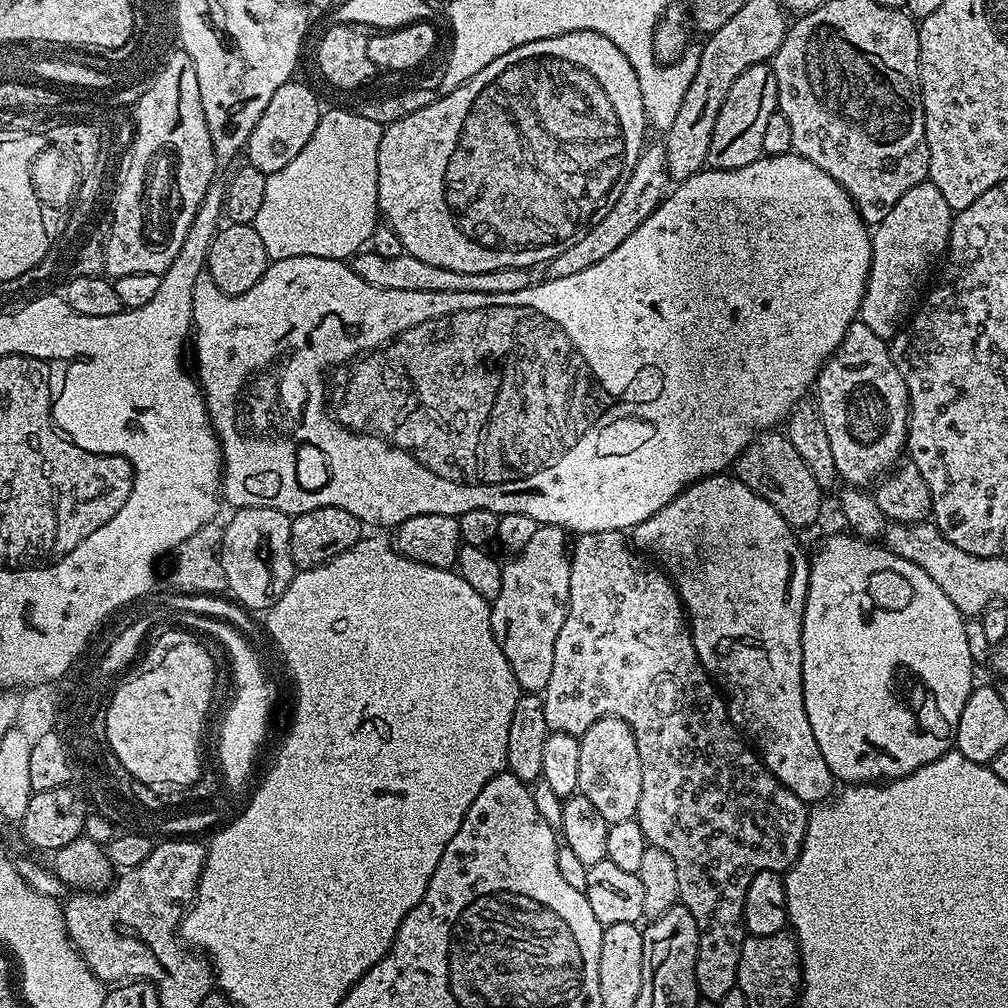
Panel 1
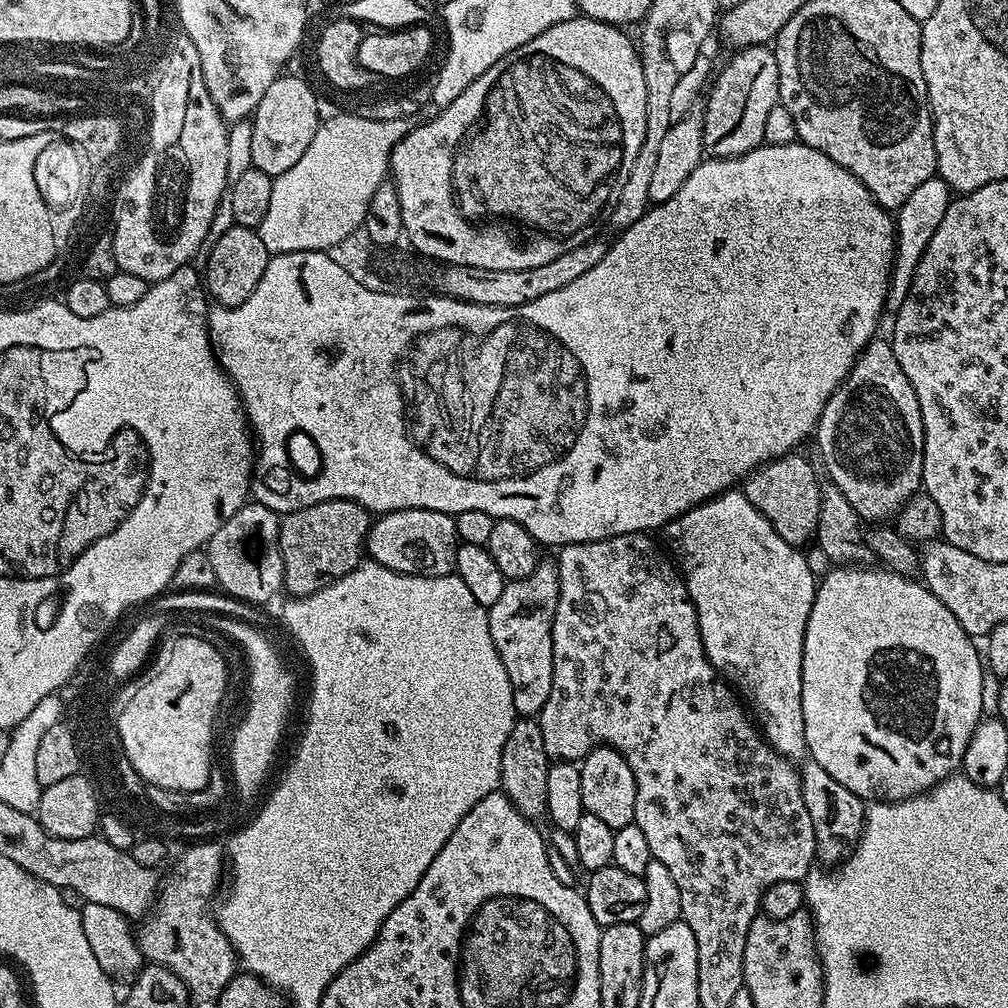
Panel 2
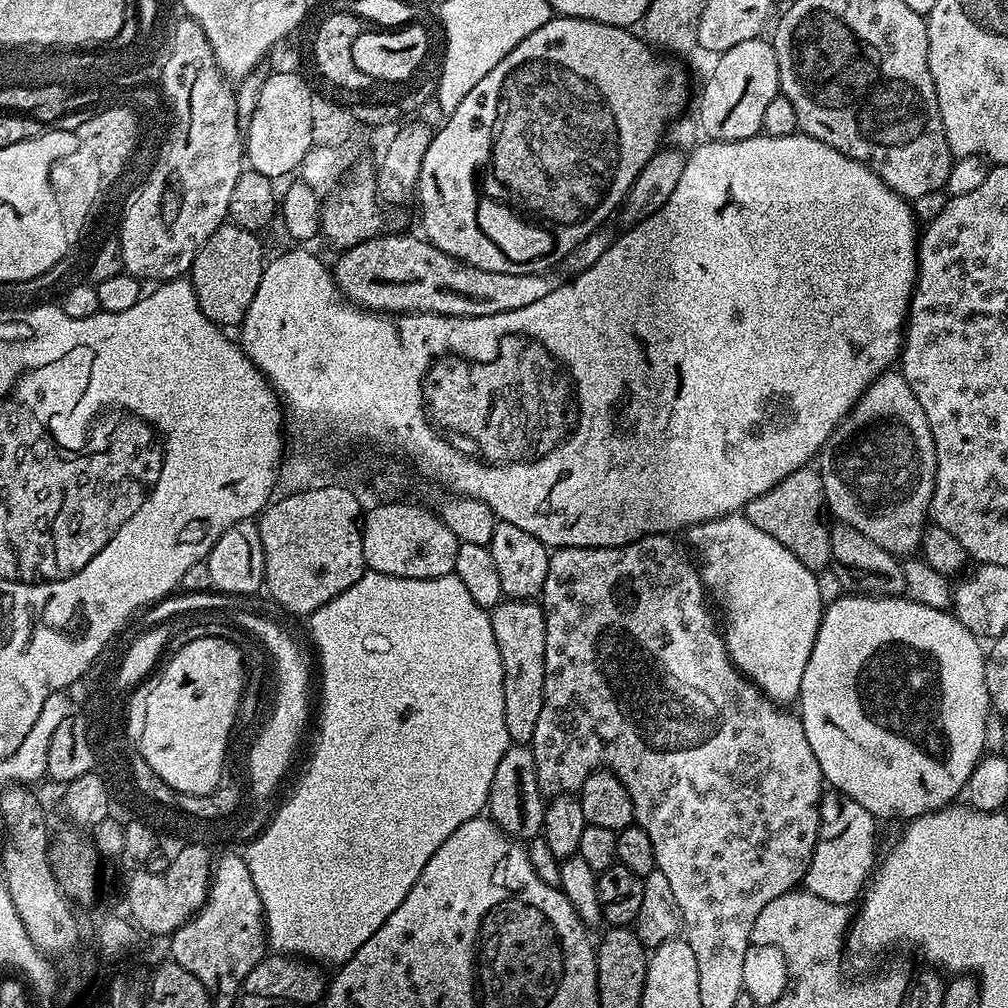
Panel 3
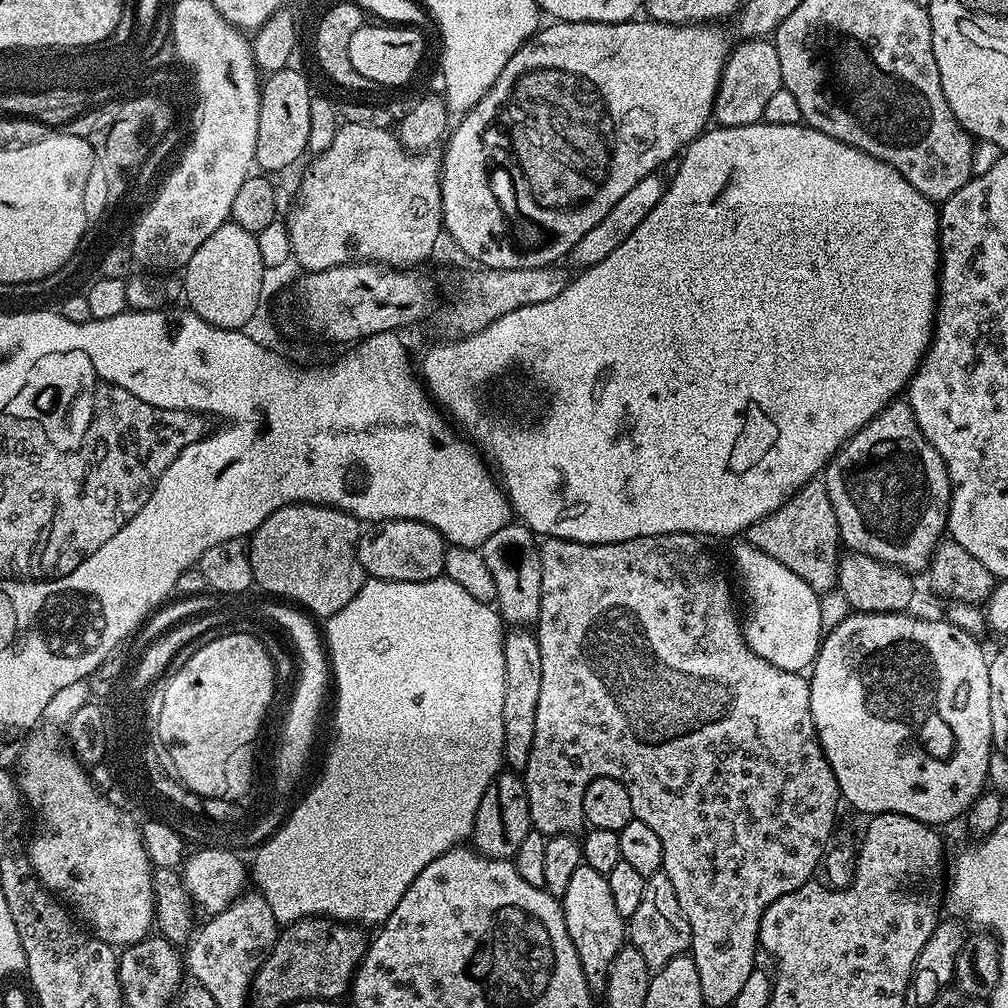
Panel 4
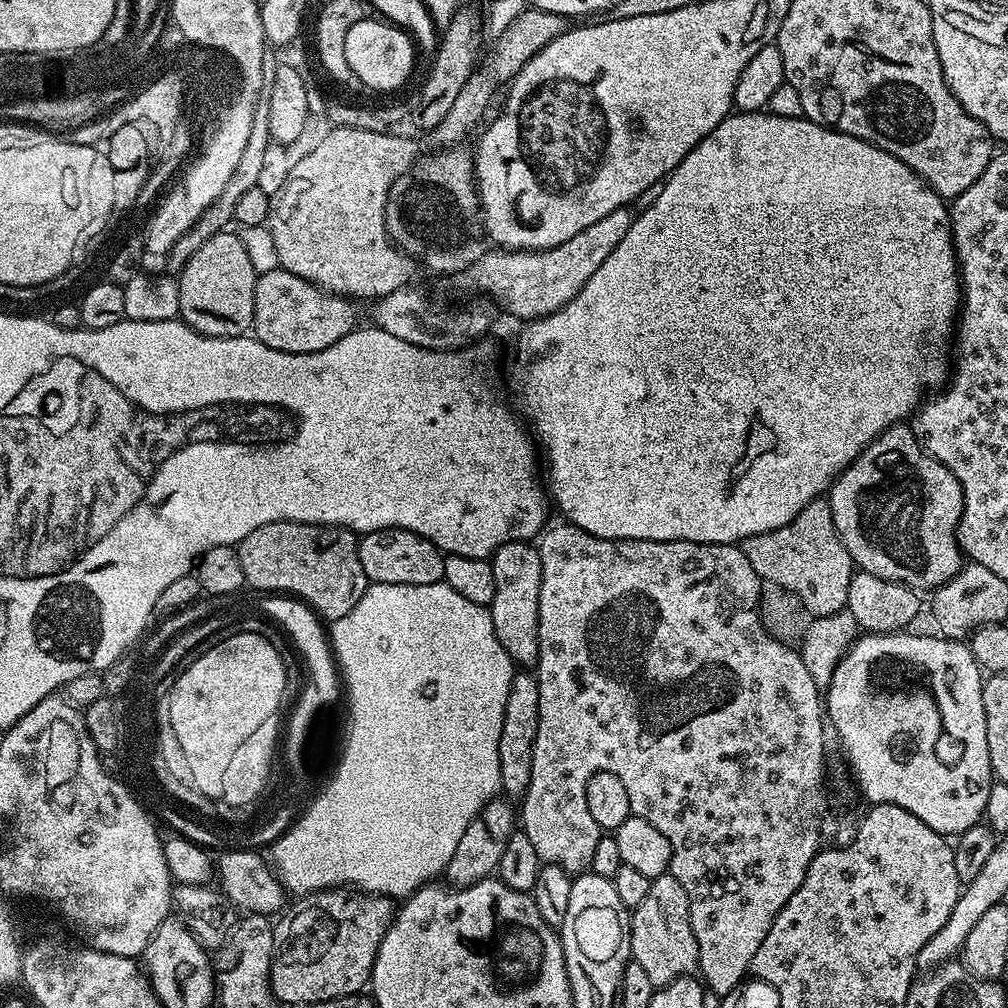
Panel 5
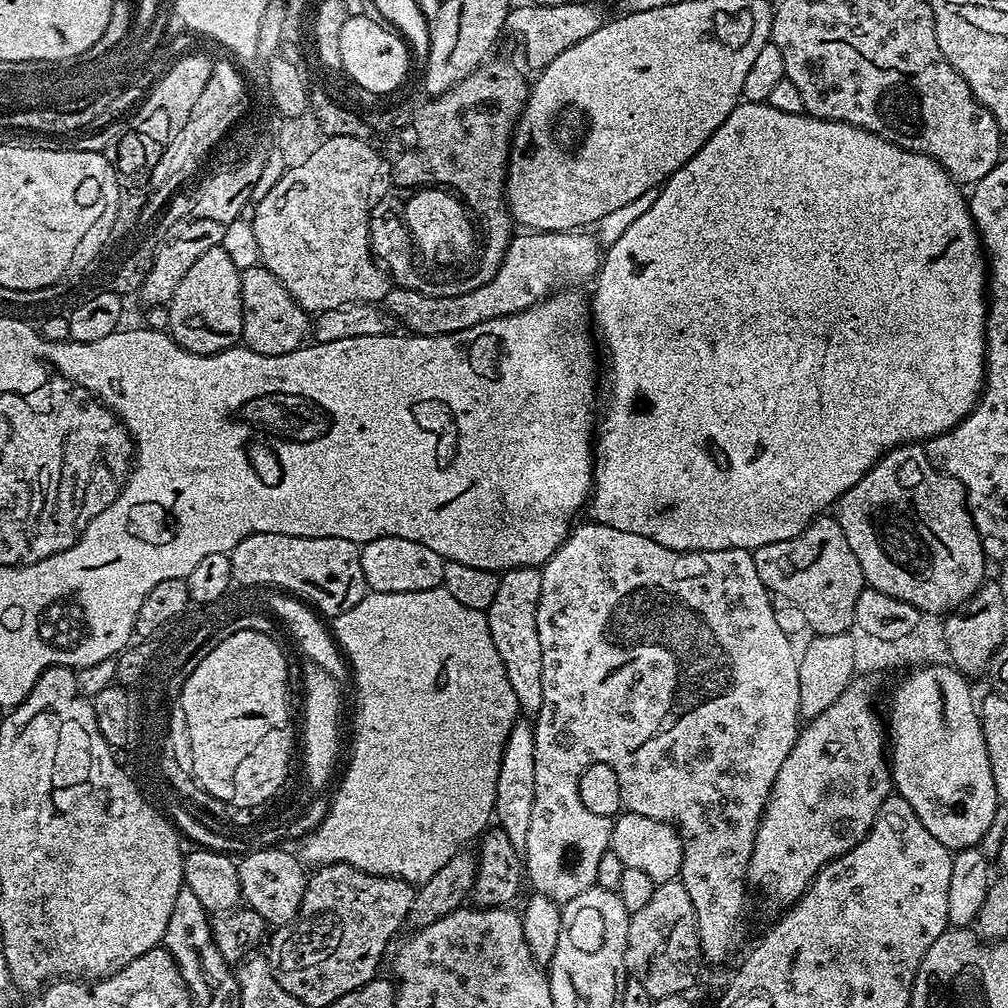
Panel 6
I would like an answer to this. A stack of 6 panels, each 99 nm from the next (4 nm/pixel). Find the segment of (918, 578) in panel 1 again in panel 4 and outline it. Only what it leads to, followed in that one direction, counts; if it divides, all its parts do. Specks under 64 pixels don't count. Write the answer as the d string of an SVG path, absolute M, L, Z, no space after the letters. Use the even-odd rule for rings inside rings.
M852 612L841 624L829 631L816 654L816 662L810 669L810 714L814 718L816 736L828 765L834 770L834 778L840 787L841 797L848 800L860 812L875 814L893 812L906 814L923 824L941 826L965 815L980 793L985 791L987 763L994 751L992 723L990 722L990 670L989 657L980 649L980 640L952 625L945 618L923 620L908 612Z

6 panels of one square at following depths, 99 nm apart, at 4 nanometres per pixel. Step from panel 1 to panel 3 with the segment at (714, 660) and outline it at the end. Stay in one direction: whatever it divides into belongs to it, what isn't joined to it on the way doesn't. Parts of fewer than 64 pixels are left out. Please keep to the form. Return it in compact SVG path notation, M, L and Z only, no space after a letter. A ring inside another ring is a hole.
M742 514L696 524L687 529L686 536L692 543L694 556L696 551L700 580L707 595L717 609L720 607L724 611L722 635L728 657L769 700L781 706L791 705L791 700L793 703L799 697L802 674L806 674L806 662L812 653L814 638L826 607L819 598L817 573L802 566L802 562L798 562L798 558L794 558L794 554L790 554L790 550L786 550L778 538L770 538L766 530L758 530L758 526L754 526L754 522ZM825 791L820 797L820 830L812 861L802 881L803 891L814 894L818 898L826 898L826 902L851 905L851 900L855 901L863 893L878 863L876 824L878 825L877 817L872 816L870 810L866 810L866 806L858 806L858 802L854 802L854 798L850 798L845 792Z

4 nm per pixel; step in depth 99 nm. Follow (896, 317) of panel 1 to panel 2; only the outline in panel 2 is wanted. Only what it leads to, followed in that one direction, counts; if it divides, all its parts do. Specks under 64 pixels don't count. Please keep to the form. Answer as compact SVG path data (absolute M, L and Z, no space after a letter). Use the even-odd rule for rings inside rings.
M939 175L930 177L895 213L894 223L896 225L896 259L892 261L892 275L888 281L887 307L895 310L906 298L906 294L912 285L914 270L926 250L930 246L930 238L934 238L934 230L942 223L942 217L946 214L950 203L950 189L945 180Z

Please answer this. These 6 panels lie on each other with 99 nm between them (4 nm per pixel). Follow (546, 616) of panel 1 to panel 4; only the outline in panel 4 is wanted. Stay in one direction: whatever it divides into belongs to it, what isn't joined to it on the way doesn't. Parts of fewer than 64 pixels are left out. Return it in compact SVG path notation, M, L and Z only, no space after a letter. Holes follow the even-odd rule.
M516 626L504 637L506 658L506 698L502 702L502 734L504 735L504 764L512 770L522 770L530 762L530 750L534 746L536 719L538 718L538 694L542 694L542 654L535 631Z

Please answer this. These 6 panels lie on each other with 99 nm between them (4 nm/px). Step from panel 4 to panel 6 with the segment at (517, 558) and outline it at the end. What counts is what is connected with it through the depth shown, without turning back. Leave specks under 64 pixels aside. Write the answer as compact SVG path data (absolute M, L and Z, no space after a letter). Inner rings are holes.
M511 568L500 576L498 594L494 594L494 602L490 602L486 613L494 650L498 650L498 658L502 658L520 711L528 718L535 717L542 706L542 646L538 642L538 598L541 594L540 568Z

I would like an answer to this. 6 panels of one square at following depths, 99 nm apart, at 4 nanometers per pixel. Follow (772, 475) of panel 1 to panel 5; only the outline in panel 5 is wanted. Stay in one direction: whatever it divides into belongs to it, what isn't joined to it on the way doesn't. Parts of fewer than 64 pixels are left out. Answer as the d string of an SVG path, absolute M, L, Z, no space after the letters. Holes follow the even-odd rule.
M827 499L811 500L786 526L766 534L754 534L742 541L742 547L761 581L768 583L769 580L793 592L809 617L833 615L847 609L854 565L836 533Z

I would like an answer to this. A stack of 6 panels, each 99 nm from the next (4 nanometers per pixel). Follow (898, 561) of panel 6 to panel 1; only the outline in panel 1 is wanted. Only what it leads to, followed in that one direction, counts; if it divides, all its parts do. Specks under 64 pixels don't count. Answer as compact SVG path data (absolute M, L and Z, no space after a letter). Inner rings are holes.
M859 319L846 330L835 356L830 356L820 369L814 385L814 400L822 414L822 422L826 422L826 435L830 438L830 451L834 453L837 477L845 480L845 485L875 485L905 455L908 443L906 382L902 382L902 374L898 374L898 366L894 366L889 341L878 338L878 334Z

